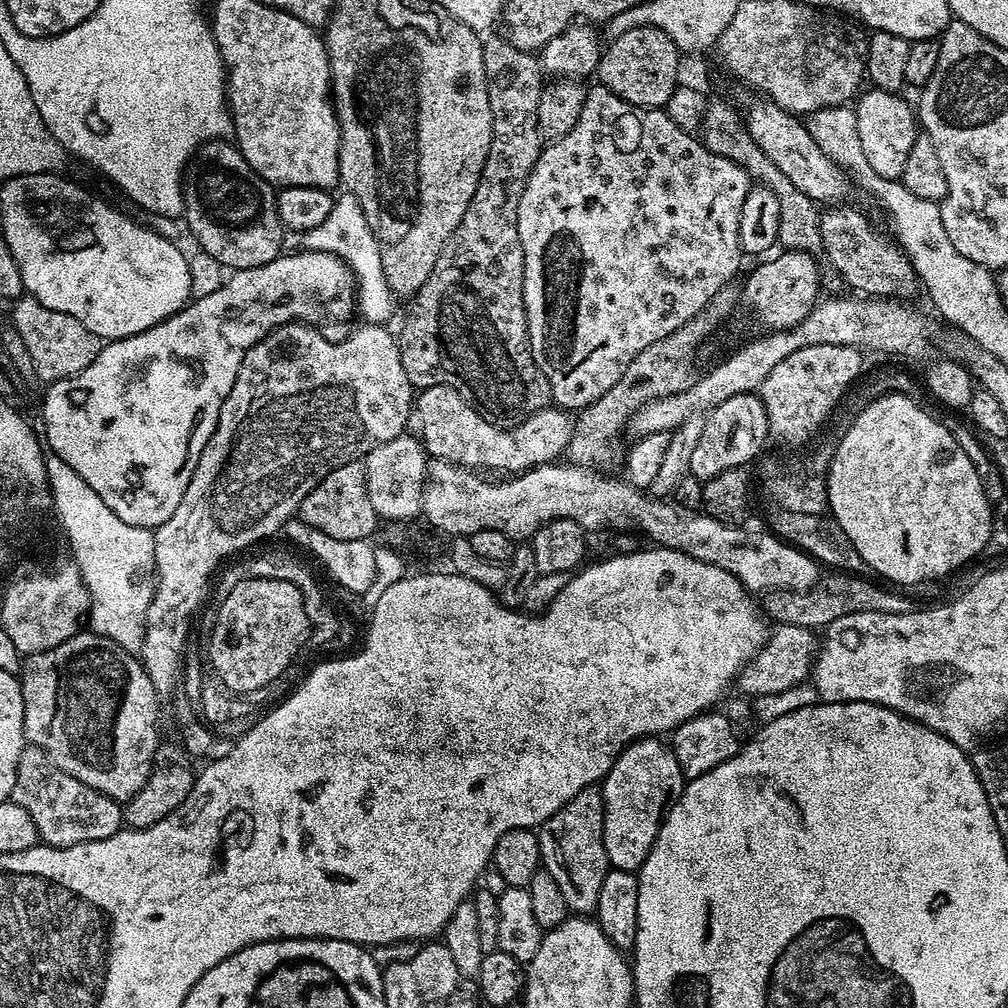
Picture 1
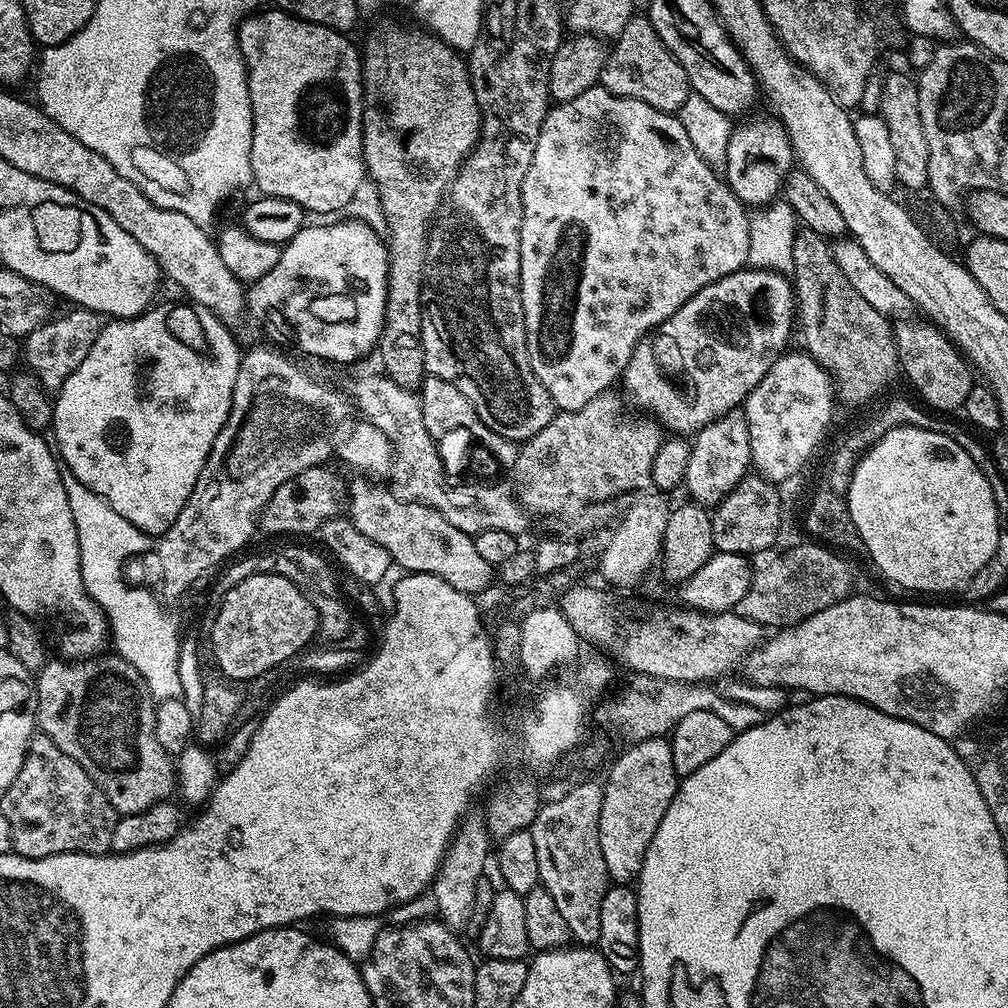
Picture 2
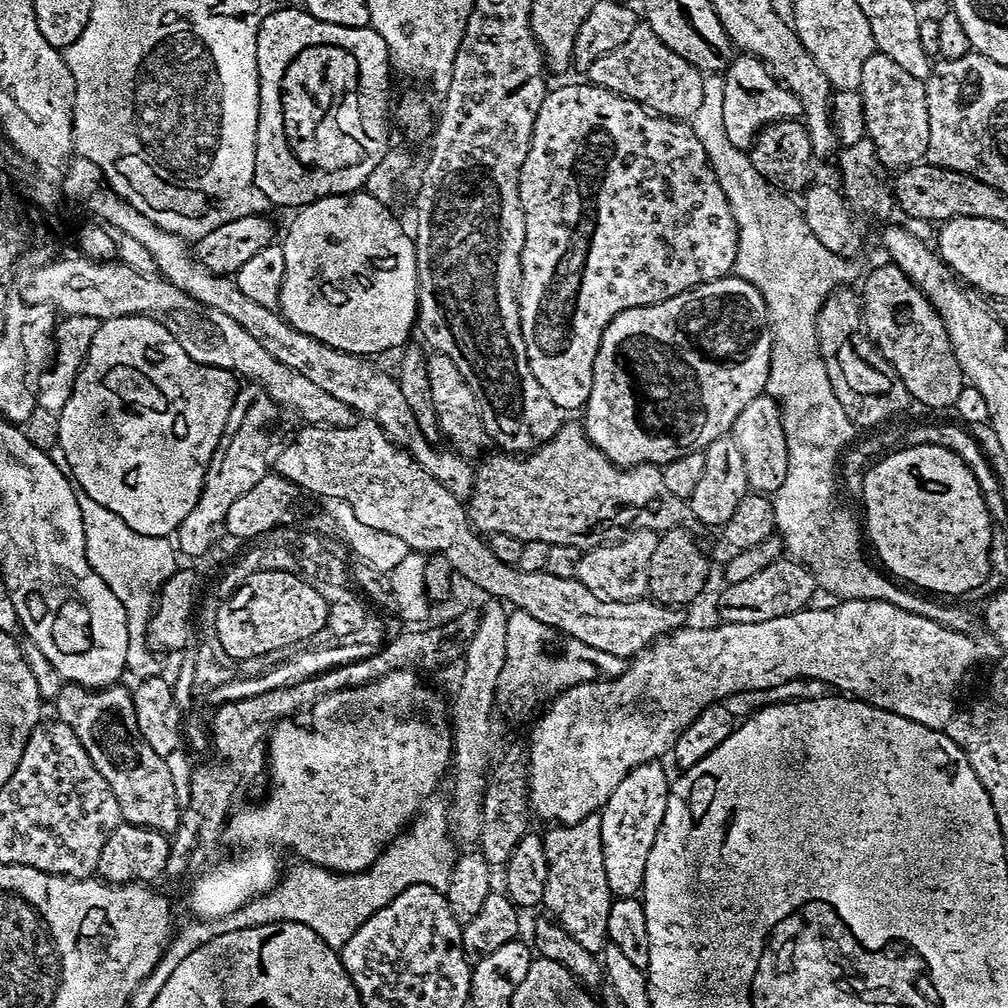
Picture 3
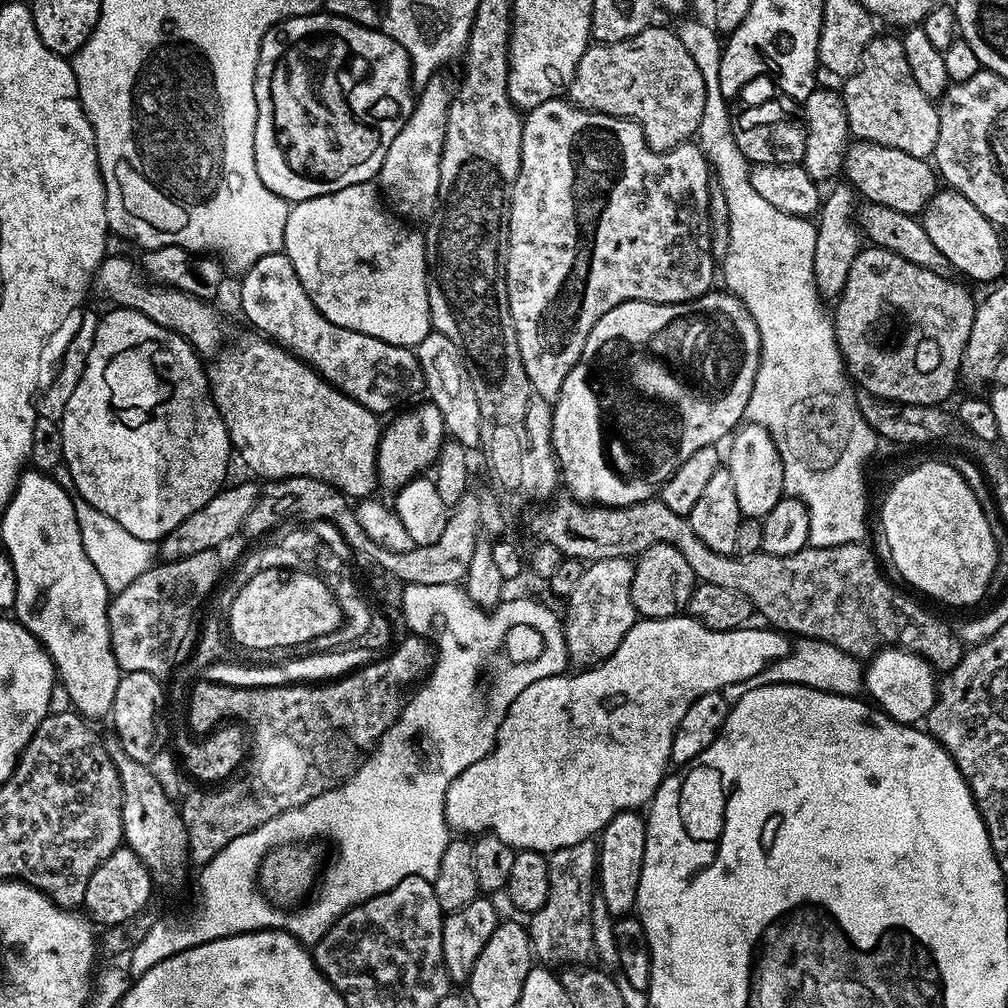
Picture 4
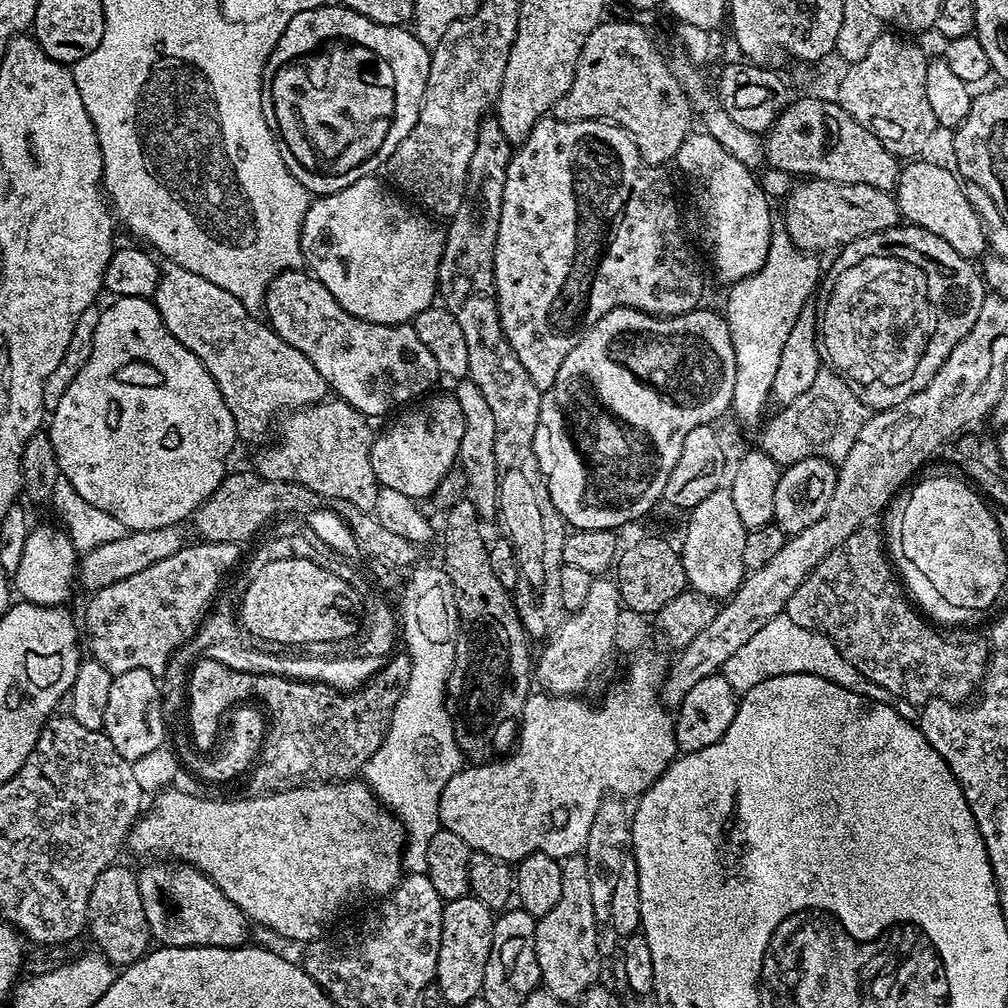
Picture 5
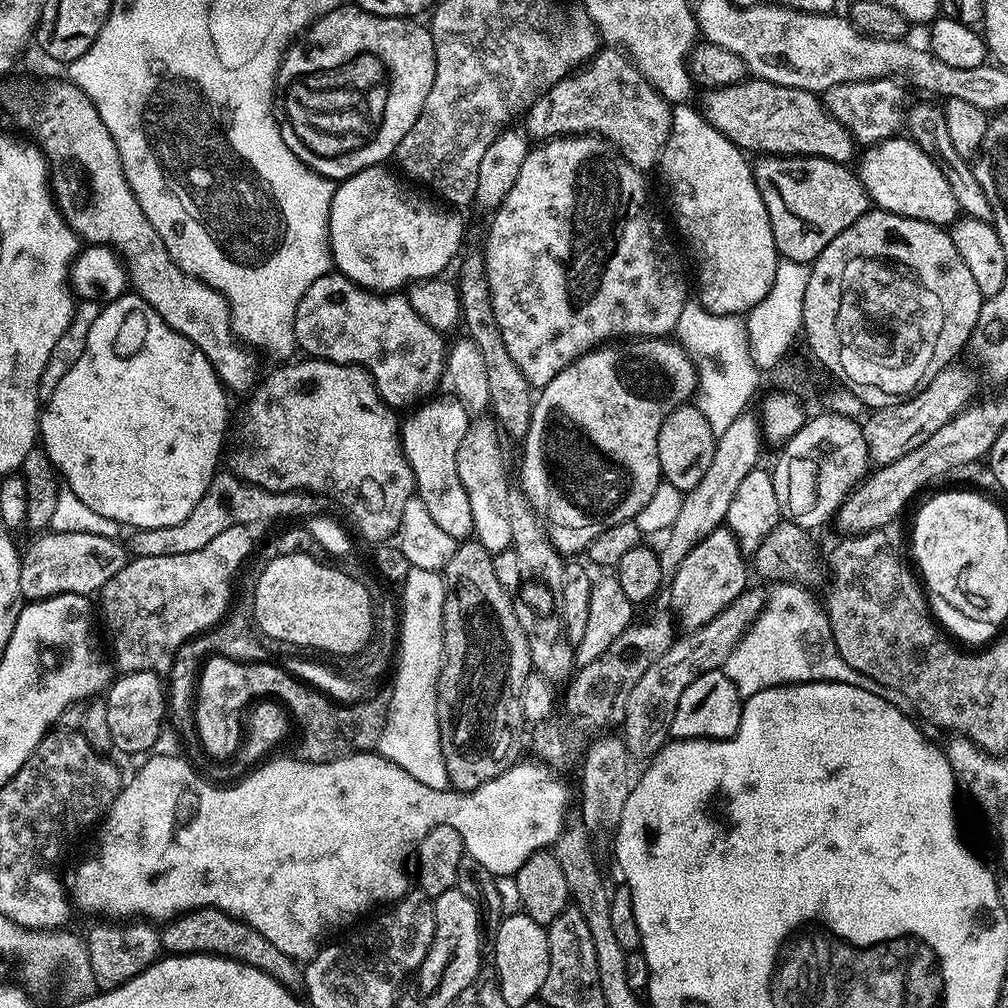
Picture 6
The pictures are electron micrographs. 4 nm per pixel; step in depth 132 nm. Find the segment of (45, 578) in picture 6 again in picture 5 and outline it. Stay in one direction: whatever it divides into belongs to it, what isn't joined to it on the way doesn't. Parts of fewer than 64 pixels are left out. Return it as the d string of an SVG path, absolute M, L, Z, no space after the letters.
M178 523L154 530L129 531L118 542L106 542L106 546L83 553L78 560L79 587L88 588L89 593L94 593L106 586L114 586L114 582L122 582L122 578L130 578L130 574L139 574L146 570L146 566L154 566L154 562L162 562L164 558L178 554L178 550L186 547L190 540L184 527L183 523Z

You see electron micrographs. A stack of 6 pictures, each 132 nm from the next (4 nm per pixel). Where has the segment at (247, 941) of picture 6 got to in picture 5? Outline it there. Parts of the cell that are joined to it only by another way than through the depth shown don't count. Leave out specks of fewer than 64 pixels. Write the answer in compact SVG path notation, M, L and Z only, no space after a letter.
M152 862L149 868L139 869L136 881L138 894L142 894L142 910L146 910L146 922L152 931L153 941L166 948L238 948L250 936L250 920L204 872L190 864L177 863L171 868L168 862Z

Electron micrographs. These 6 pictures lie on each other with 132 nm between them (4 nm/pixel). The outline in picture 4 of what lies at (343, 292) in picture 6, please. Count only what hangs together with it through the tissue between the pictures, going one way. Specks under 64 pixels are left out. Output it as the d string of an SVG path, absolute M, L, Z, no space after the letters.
M285 252L258 258L258 262L251 264L239 280L240 308L245 318L256 327L253 329L304 361L339 392L366 406L366 410L377 414L391 413L415 401L415 396L425 391L422 366L413 349L394 346L390 342L382 342L382 338L334 326L334 322L326 319L318 306L310 302Z

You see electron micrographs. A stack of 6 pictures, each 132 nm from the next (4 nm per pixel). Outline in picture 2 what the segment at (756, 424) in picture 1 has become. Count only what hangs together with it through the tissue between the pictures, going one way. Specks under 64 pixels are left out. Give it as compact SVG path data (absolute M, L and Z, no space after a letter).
M733 410L727 412L712 424L701 428L695 433L691 441L692 453L690 462L686 466L683 487L688 488L688 492L693 501L705 506L715 506L724 499L734 486L744 476L749 475L750 461L750 430L744 417L743 411Z

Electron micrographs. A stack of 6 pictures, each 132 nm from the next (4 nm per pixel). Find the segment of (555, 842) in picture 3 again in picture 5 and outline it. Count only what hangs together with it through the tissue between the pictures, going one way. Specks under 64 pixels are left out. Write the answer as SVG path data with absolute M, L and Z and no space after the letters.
M583 854L566 856L560 860L562 870L562 894L550 914L539 917L536 922L536 953L541 985L554 998L563 1000L565 1005L572 1006L583 1000L586 990L590 990L601 979L600 977L600 932L594 914L594 901L590 898L590 882L586 879L586 858Z

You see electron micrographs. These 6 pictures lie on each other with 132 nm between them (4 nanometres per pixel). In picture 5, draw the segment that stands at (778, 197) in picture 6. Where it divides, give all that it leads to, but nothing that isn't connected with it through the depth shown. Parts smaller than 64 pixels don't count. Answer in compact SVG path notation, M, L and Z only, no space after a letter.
M815 178L805 179L797 184L800 185L787 193L786 202L788 205L784 208L782 228L792 239L794 246L801 252L821 254L820 252L826 251L827 248L839 250L858 238L882 232L887 228L895 228L897 224L901 223L900 207L896 205L896 198L892 192L883 192L874 186L866 186L865 184L843 184L842 182L830 182Z

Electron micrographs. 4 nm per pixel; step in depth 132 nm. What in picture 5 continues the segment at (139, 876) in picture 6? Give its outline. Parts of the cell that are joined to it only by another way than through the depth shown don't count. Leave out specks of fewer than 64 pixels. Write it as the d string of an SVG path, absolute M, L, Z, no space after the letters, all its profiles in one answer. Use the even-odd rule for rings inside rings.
M636 618L633 620L636 621L633 622L632 628L628 625L628 622L622 622L616 627L616 648L619 651L636 652L632 656L632 661L628 664L628 673L617 684L612 684L605 690L600 704L587 704L584 698L575 696L549 696L543 690L537 691L537 696L536 693L529 695L520 715L518 739L510 755L507 758L500 758L487 764L461 767L460 771L454 774L454 778L450 778L450 782L446 782L446 790L442 790L442 798L440 799L440 823L443 831L458 834L458 838L462 838L462 842L466 842L469 848L475 851L485 852L494 858L509 862L525 860L527 856L535 852L557 858L575 856L583 853L586 834L590 834L590 822L594 822L594 814L605 798L611 796L616 798L629 798L628 796L639 798L668 769L668 765L678 755L674 720L669 709L665 708L664 701L660 698L660 688L664 685L665 676L668 675L668 664L654 649L644 648L648 644L648 624L644 621L647 619ZM349 778L332 783L312 782L307 787L290 788L267 794L248 794L245 800L207 800L204 796L195 796L192 792L179 792L176 786L169 786L164 788L153 800L156 801L153 802L152 809L149 812L147 809L129 830L126 841L127 851L129 853L132 851L136 856L152 856L148 858L177 856L175 859L179 863L190 864L199 872L206 873L214 882L214 886L218 886L218 890L222 890L222 894L226 894L226 898L230 898L230 902L234 902L234 906L241 908L253 925L274 930L278 934L282 934L282 938L286 938L289 942L296 942L296 940L311 942L321 939L325 935L324 927L343 908L348 908L351 904L358 903L359 900L368 900L371 896L387 897L388 893L393 892L402 879L406 843L404 825L376 799L376 793L360 778Z

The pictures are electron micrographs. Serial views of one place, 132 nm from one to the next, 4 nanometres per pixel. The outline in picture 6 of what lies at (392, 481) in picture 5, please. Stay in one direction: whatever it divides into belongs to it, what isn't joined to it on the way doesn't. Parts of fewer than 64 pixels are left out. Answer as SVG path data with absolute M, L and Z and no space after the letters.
M455 398L448 400L429 399L415 409L416 412L407 421L403 421L400 430L400 443L404 457L412 471L412 483L415 495L430 510L434 522L450 534L457 542L466 540L472 533L472 515L470 498L458 478L458 446L466 438L470 427L470 412L464 403Z

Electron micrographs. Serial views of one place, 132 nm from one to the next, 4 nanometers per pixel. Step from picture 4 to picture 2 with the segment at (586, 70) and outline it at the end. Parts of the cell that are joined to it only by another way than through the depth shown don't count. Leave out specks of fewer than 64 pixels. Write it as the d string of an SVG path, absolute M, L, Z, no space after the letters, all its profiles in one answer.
M640 14L633 15L622 34L611 45L600 75L600 84L615 96L641 100L646 102L646 106L673 114L679 113L690 95L688 79L675 54L664 45L662 38L658 38L651 22Z

